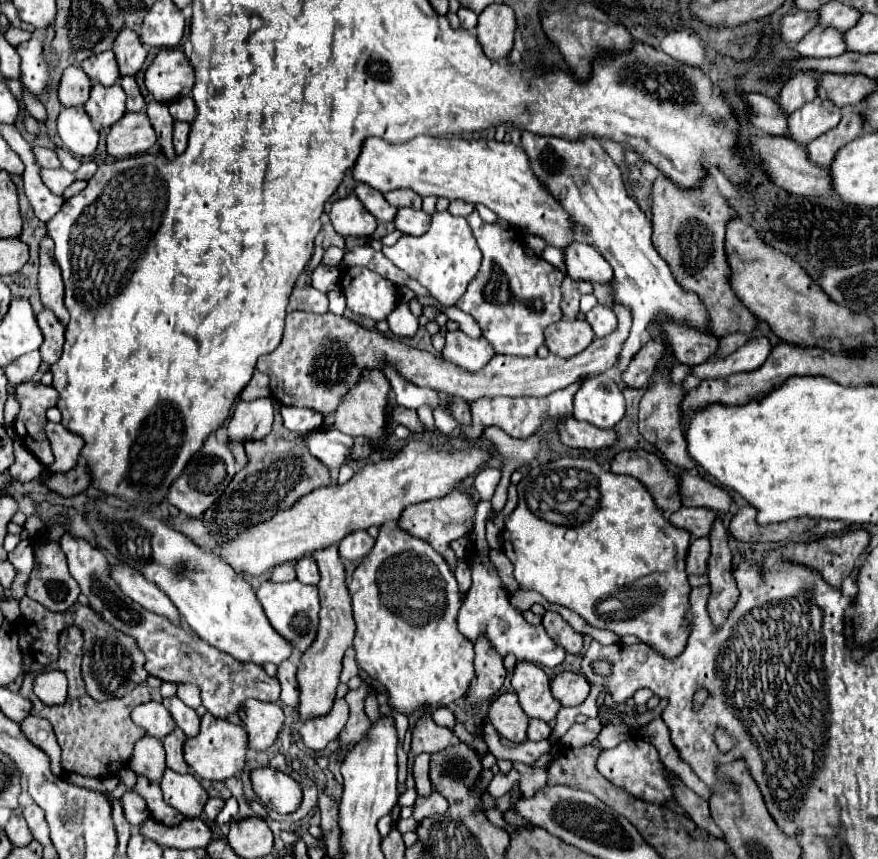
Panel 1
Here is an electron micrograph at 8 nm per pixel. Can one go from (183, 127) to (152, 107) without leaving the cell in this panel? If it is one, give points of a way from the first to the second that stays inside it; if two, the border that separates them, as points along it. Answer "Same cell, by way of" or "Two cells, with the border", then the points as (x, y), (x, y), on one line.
Two cells, with the border (174, 121), (172, 141), (175, 152), (178, 155)

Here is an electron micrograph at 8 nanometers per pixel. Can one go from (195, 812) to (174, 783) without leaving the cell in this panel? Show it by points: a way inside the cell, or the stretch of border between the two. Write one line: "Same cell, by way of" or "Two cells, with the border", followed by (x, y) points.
Same cell, by way of (184, 804)

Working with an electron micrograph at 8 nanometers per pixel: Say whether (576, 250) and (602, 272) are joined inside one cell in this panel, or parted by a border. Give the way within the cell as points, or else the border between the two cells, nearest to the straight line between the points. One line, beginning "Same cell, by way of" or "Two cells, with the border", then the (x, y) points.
Same cell, by way of (586, 255)

